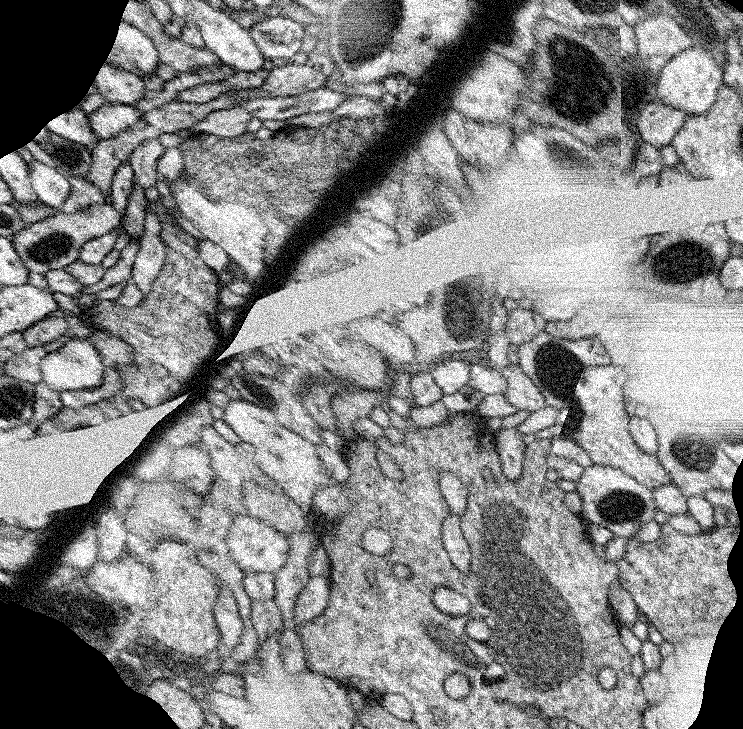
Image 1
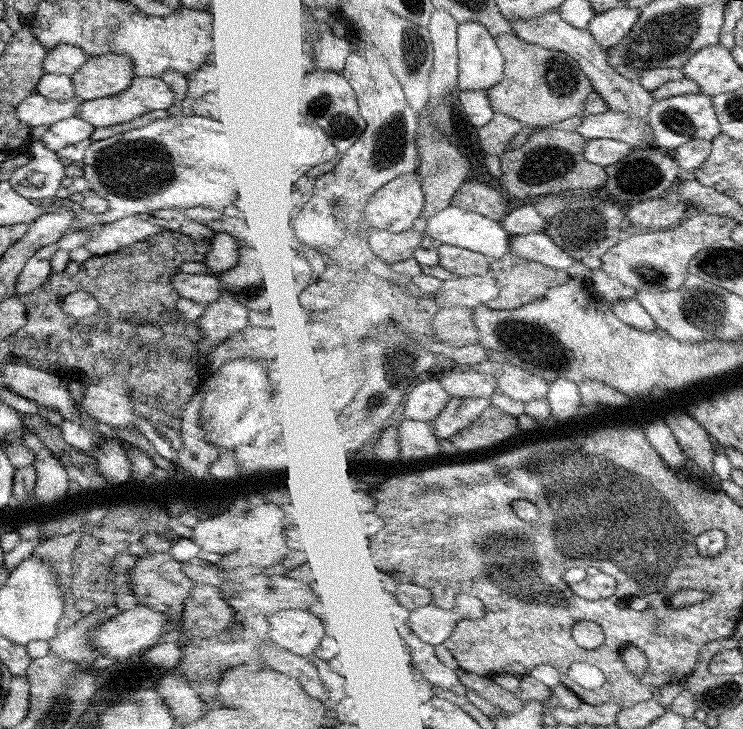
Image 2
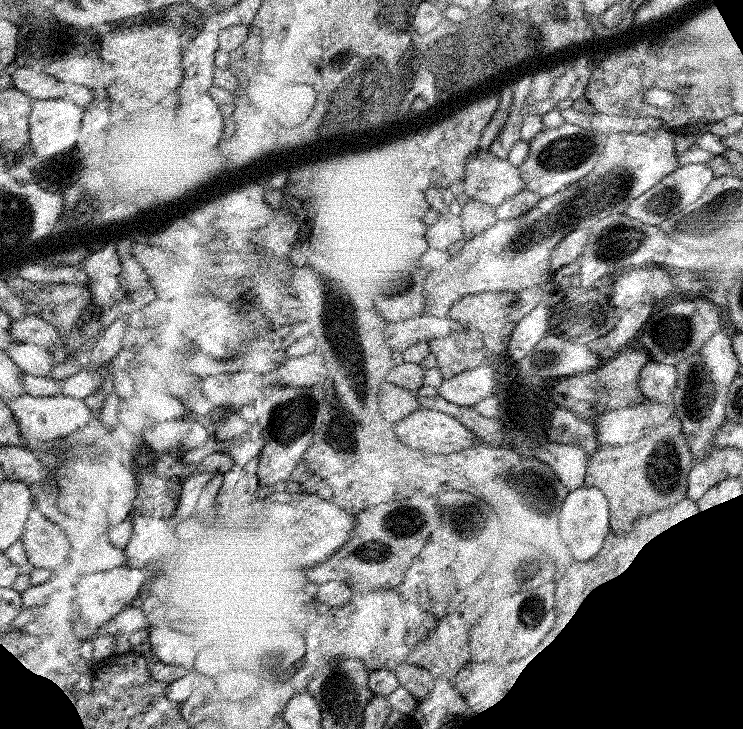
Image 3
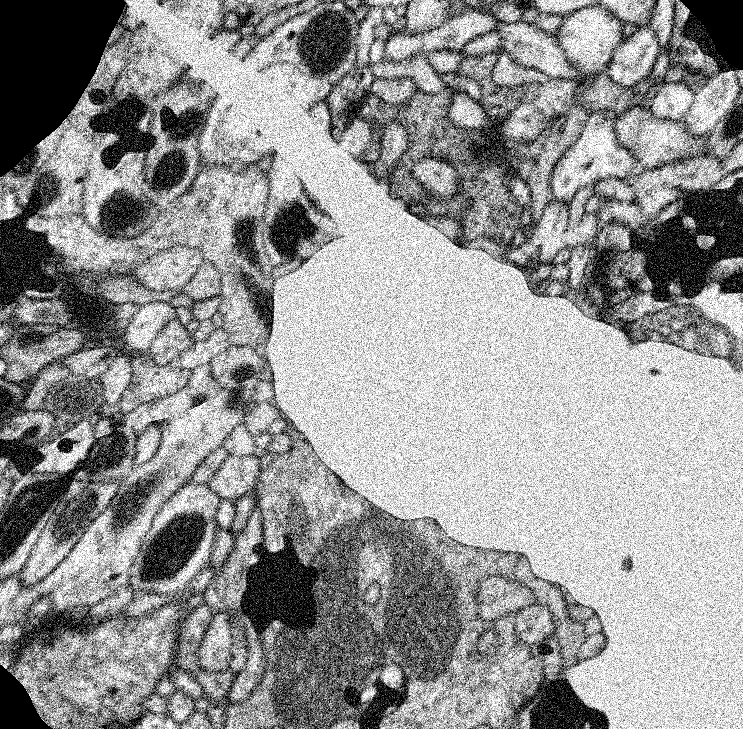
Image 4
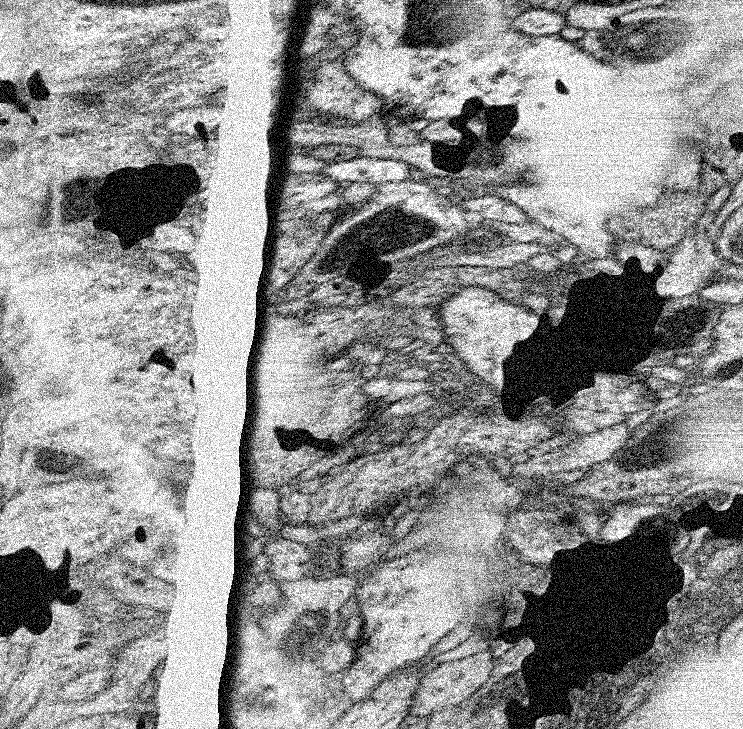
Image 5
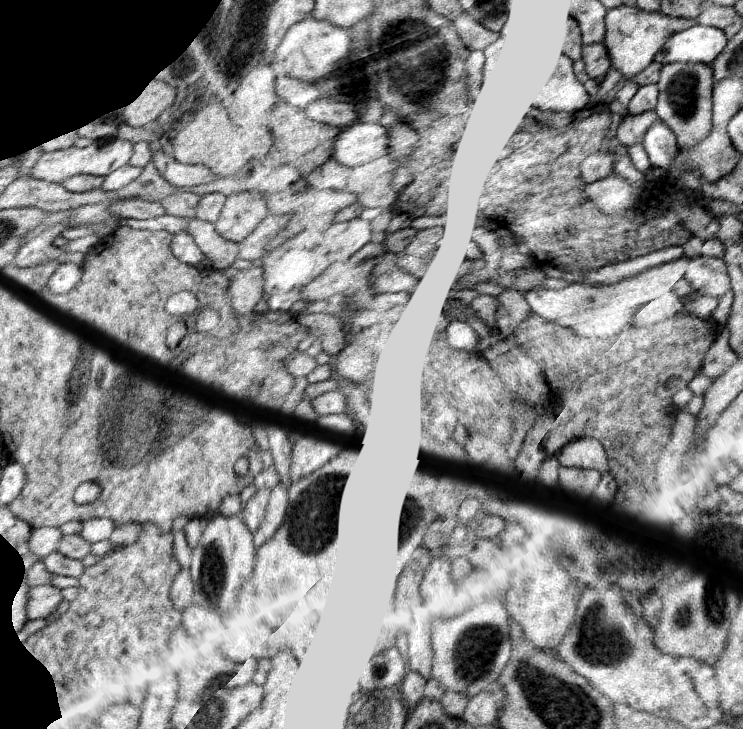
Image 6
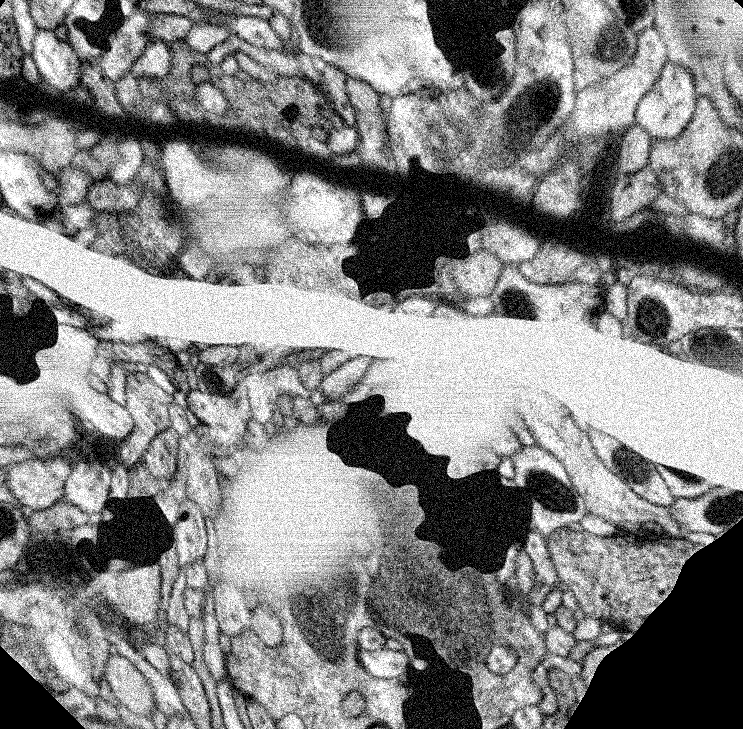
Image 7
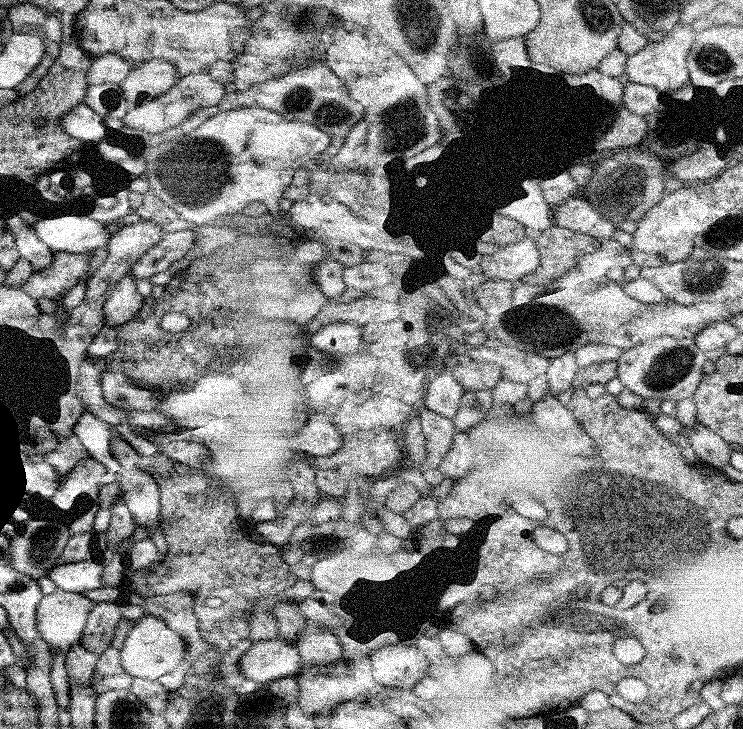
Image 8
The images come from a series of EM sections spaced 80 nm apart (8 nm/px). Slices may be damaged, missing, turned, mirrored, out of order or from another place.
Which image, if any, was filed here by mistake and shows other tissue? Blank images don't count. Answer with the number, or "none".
5

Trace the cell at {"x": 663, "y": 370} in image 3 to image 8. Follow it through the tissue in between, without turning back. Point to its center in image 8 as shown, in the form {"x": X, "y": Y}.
{"x": 639, "y": 99}

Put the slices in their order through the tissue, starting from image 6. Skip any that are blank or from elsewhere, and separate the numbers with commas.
6, 1, 8, 2, 7, 4, 3

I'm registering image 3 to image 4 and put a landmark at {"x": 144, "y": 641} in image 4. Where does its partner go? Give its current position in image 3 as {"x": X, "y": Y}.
{"x": 603, "y": 94}

